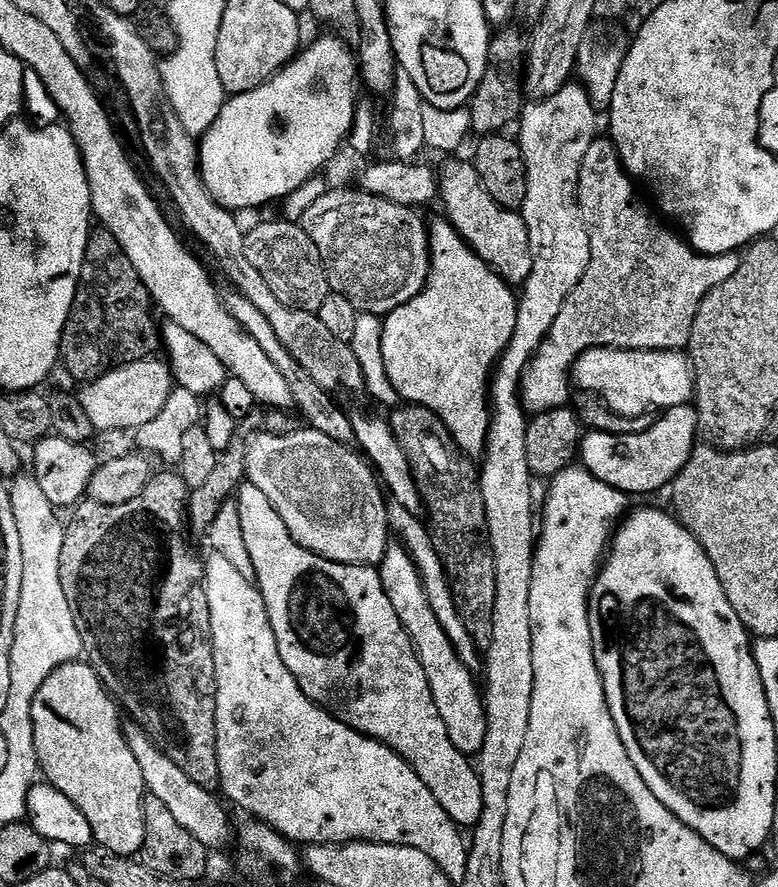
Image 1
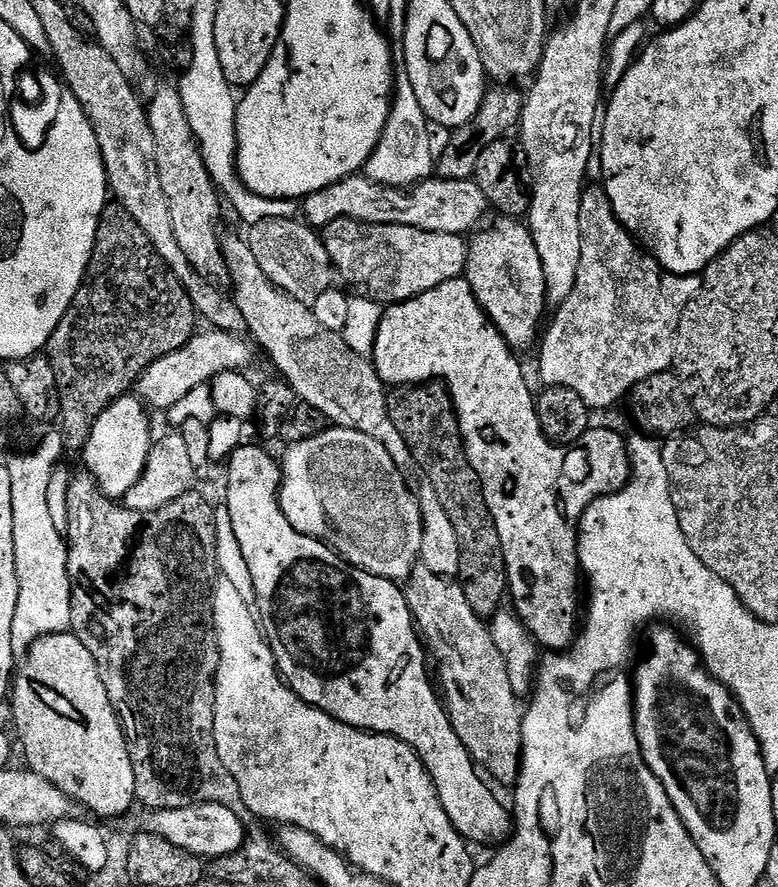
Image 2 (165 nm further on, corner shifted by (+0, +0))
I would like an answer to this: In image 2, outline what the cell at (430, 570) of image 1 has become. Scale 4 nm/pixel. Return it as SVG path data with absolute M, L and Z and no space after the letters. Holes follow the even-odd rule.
M417 563L412 573L408 575L404 597L431 659L432 656L436 659L434 672L435 675L436 672L440 675L438 688L442 693L442 704L448 710L454 734L458 734L462 746L466 746L466 750L472 755L472 761L489 777L492 775L500 784L515 785L517 778L520 777L520 758L524 755L522 704L510 686L506 662L494 644L489 625L478 614L474 614L474 610L470 610L470 602L466 602L466 594L455 579L434 574L434 570L421 563Z

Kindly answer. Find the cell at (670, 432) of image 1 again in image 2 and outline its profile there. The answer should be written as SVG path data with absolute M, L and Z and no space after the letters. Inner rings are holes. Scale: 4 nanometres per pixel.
M464 278L442 282L442 286L434 286L434 290L430 290L426 294L416 296L412 300L407 300L401 304L385 307L384 317L378 326L378 338L374 342L374 350L370 359L372 365L376 367L376 373L379 374L385 385L411 386L413 384L427 384L432 381L443 382L446 385L449 394L452 395L452 404L456 408L456 417L460 420L460 437L464 439L464 449L470 458L470 466L474 466L474 470L482 482L486 506L490 506L490 514L494 518L498 538L502 542L502 554L508 571L507 595L510 597L510 604L512 600L513 606L511 605L511 607L514 609L514 615L524 624L529 635L541 649L567 650L571 648L578 635L578 625L582 620L582 596L580 600L582 569L580 566L580 533L578 531L580 520L584 516L584 511L595 500L603 496L609 496L612 492L621 492L628 485L629 480L632 479L632 461L628 459L628 445L625 437L623 435L620 437L618 433L611 432L608 428L589 427L588 433L585 434L582 441L584 452L576 452L580 450L565 451L561 445L553 444L551 440L548 440L536 413L536 396L534 392L528 389L528 384L524 381L524 368L520 365L521 357L509 348L500 331L488 320L482 306L478 306L471 286L468 285L467 279Z

